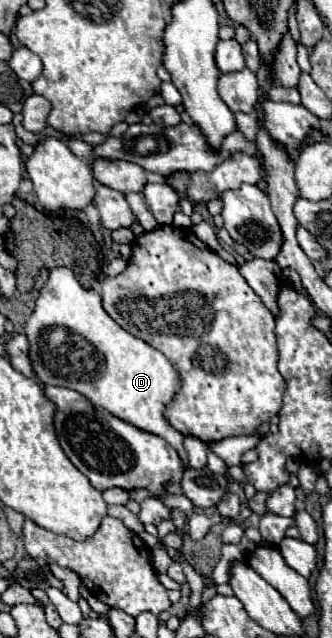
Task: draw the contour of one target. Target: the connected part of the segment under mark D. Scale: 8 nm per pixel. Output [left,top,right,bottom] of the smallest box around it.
[24,268,188,468]

